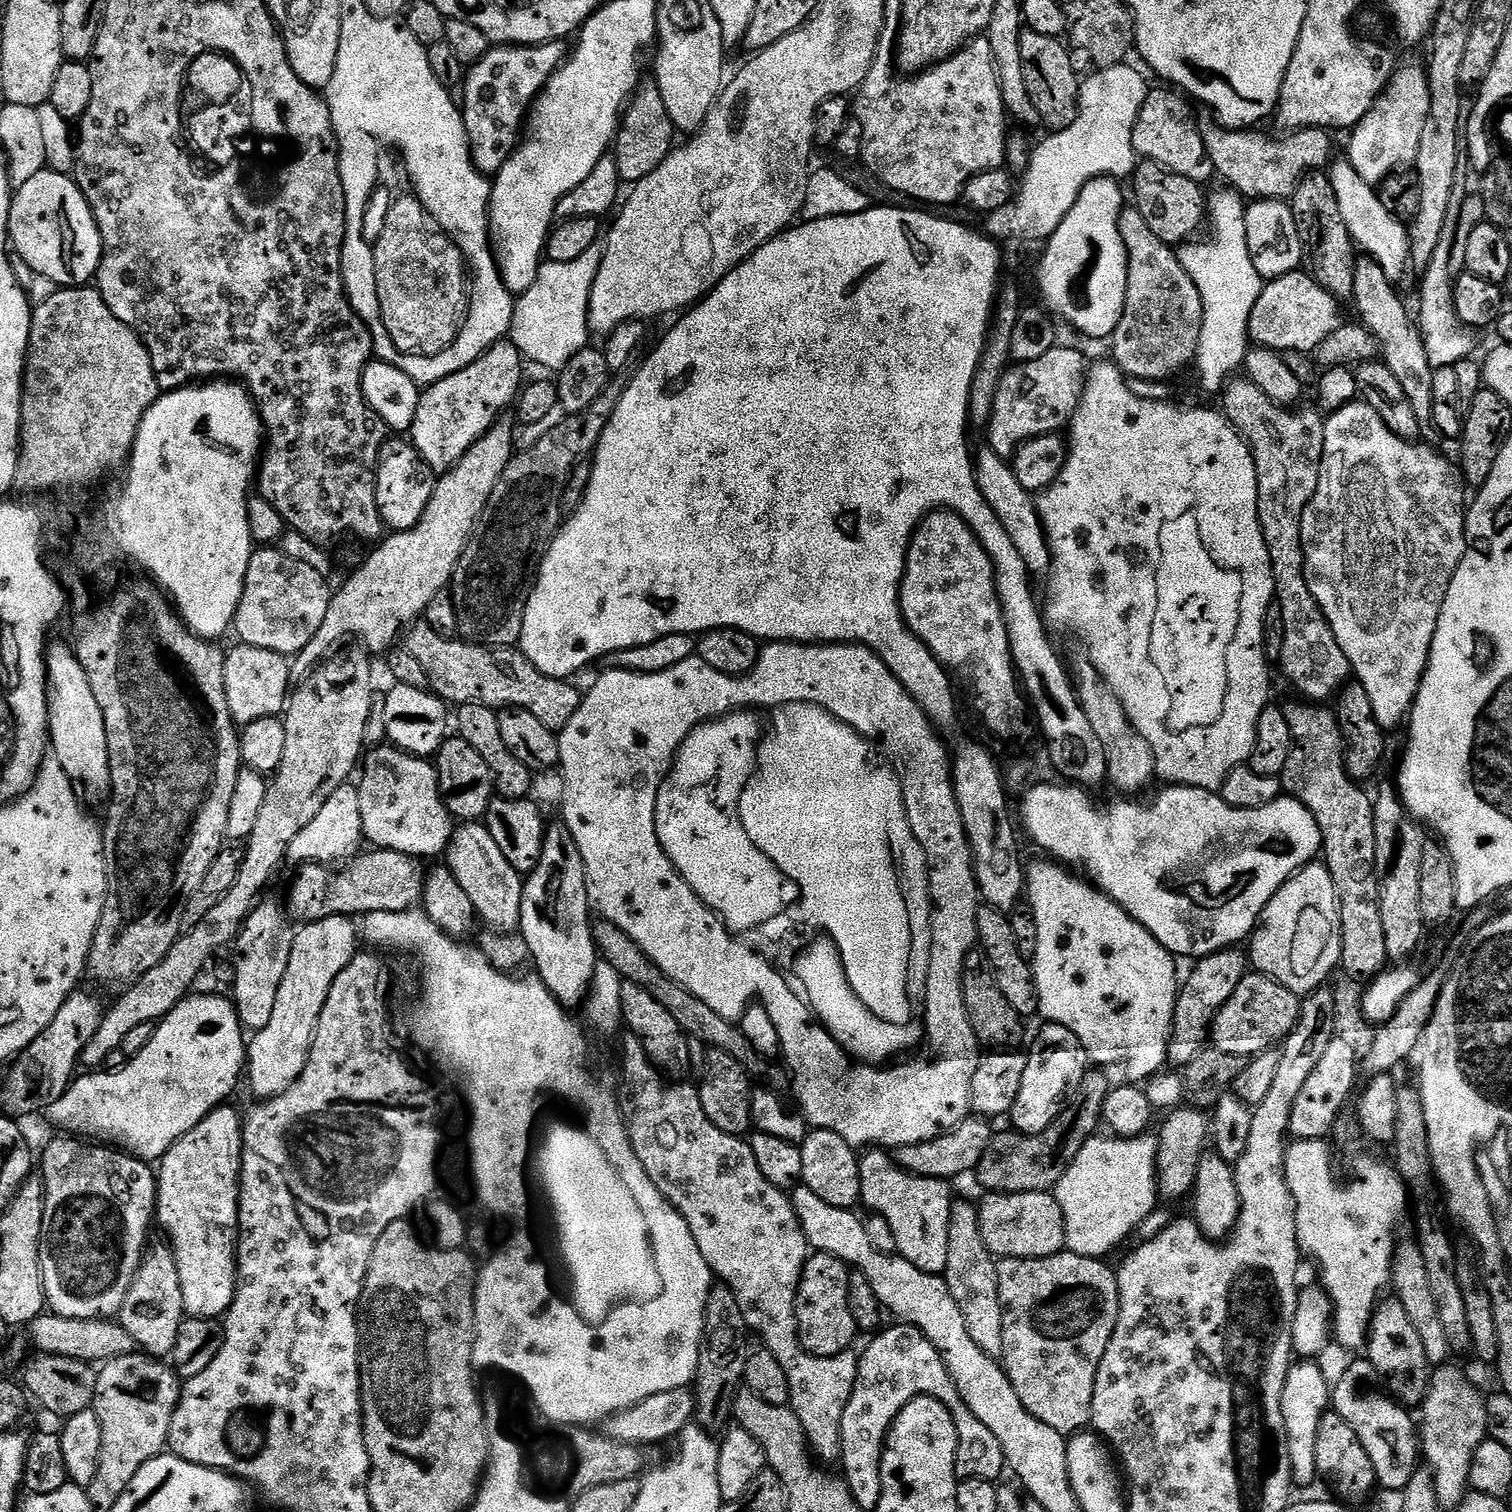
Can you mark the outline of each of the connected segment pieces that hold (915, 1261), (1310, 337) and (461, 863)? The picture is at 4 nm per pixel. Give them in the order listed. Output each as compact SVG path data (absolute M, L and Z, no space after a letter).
M868 1150L860 1156L860 1194L863 1207L881 1216L893 1231L896 1252L918 1270L938 1276L948 1269L948 1223L952 1213L953 1185L904 1171L884 1150Z
M1297 270L1285 276L1277 276L1265 283L1258 302L1254 302L1248 323L1251 343L1261 348L1273 348L1281 354L1315 353L1319 344L1342 325L1339 307L1341 305L1336 297L1318 286L1318 282L1307 271Z
M464 822L453 831L452 842L446 853L446 867L452 871L454 878L458 878L458 886L462 886L462 890L466 890L466 894L470 897L470 902L474 902L477 917L483 923L485 920L488 923L485 925L491 931L512 934L519 929L524 880L521 873L516 872L514 866L510 866L510 862L506 862L506 854L502 854L502 850L498 850L498 842L494 842L494 838L490 838L488 829L483 823Z

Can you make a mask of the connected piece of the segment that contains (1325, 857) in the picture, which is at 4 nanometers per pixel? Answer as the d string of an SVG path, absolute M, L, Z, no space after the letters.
M1316 702L1299 703L1283 705L1286 722L1290 722L1292 753L1278 779L1281 789L1306 806L1318 824L1322 863L1334 882L1340 910L1340 964L1354 979L1368 982L1379 977L1384 964L1389 963L1374 858L1373 797L1348 776L1335 711Z

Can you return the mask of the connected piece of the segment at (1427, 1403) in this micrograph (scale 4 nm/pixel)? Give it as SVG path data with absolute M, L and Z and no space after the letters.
M1440 1368L1431 1373L1427 1385L1428 1397L1424 1400L1424 1428L1422 1424L1422 1456L1428 1459L1437 1496L1445 1505L1459 1505L1469 1491L1468 1475L1472 1469L1472 1459L1478 1446L1488 1436L1485 1397L1456 1368Z

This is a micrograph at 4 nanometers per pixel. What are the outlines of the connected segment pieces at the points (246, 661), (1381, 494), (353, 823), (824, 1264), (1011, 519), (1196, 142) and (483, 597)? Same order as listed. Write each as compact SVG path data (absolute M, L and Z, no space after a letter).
M237 643L235 647L224 658L226 700L233 720L237 725L243 726L267 716L280 716L290 700L288 683L293 683L294 680L289 657L249 644Z
M1353 402L1342 406L1336 412L1331 413L1324 420L1324 458L1320 462L1320 481L1318 482L1318 490L1314 490L1314 498L1310 498L1310 502L1306 506L1306 510L1302 514L1302 522L1300 523L1300 541L1304 547L1304 577L1310 586L1310 594L1314 594L1314 598L1318 602L1318 606L1324 611L1324 616L1328 620L1329 626L1332 628L1334 638L1338 642L1338 646L1342 646L1342 654L1350 662L1355 679L1364 687L1366 694L1370 697L1370 706L1374 706L1374 718L1376 724L1382 730L1389 730L1388 728L1396 728L1405 723L1406 717L1412 711L1412 704L1416 700L1416 695L1420 689L1420 679L1424 676L1425 670L1428 669L1428 655L1432 653L1432 639L1436 633L1438 626L1438 614L1442 610L1442 602L1446 598L1446 590L1450 590L1450 582L1454 578L1454 574L1458 570L1458 566L1464 557L1464 549L1466 547L1464 542L1464 517L1466 515L1466 500L1464 504L1464 488L1466 489L1466 481L1457 465L1452 464L1444 456L1439 456L1432 448L1416 448L1415 443L1398 438L1398 434L1394 434L1382 422L1379 414L1370 407L1369 404L1363 402Z
M355 783L344 784L322 806L318 818L294 838L288 847L288 856L299 862L311 862L325 866L340 866L351 862L361 855L364 839L364 806L360 803L360 793Z
M813 1251L804 1263L802 1278L796 1291L796 1332L800 1336L800 1345L812 1356L837 1356L840 1352L847 1352L853 1347L852 1339L858 1336L858 1329L854 1322L854 1314L850 1314L849 1275L849 1265L837 1256L825 1252Z
M990 447L981 448L980 453L978 451L975 453L974 467L976 485L982 498L986 498L990 510L998 514L1006 534L1010 534L1010 542L1014 542L1018 554L1022 554L1022 562L1026 562L1029 573L1047 573L1052 566L1052 552L1048 549L1048 538L1044 534L1044 521L1041 520L1040 513L1036 511L1033 493L1024 489L1022 482L1018 482L1018 478L1014 478L1014 470L1007 459L994 454L994 450Z
M1168 86L1160 87L1164 88L1153 87L1149 91L1134 122L1133 146L1137 157L1152 160L1174 174L1182 174L1197 182L1213 179L1212 163L1202 142L1197 113L1192 113L1193 105L1179 91Z
M613 375L606 390L598 394L596 401L585 412L565 415L564 421L554 426L554 430L550 430L546 438L541 438L539 442L534 442L534 446L513 455L502 478L494 486L488 505L480 515L476 530L452 575L450 595L458 614L458 632L465 641L497 648L519 645L522 622L532 586L536 582L536 574L562 523L560 491L567 486L576 459L579 456L591 457L595 453L596 447L600 445L600 436L606 430L610 418L614 418L614 410L618 410L618 402L627 388L628 380L623 375Z

